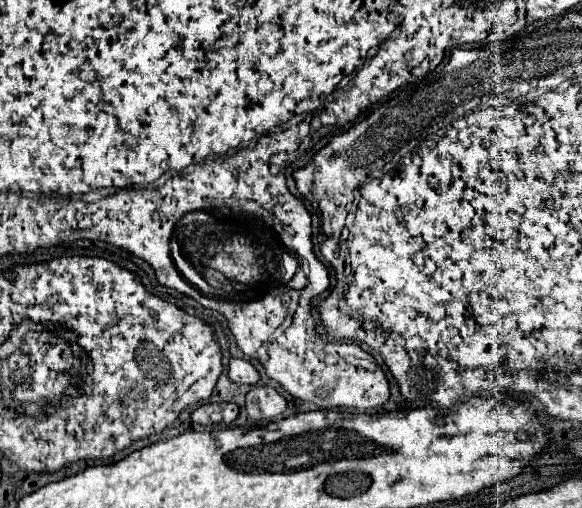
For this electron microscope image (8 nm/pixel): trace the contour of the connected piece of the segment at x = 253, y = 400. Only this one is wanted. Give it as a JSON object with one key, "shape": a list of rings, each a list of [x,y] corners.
{"shape":[[[253,386],[245,398],[247,398],[245,408],[249,418],[253,422],[263,422],[263,424],[273,422],[287,406],[285,398],[275,388],[269,386]]]}

